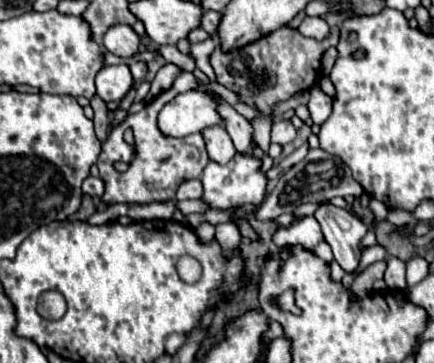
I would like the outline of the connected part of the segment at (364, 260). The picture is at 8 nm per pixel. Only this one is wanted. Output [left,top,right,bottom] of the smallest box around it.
[357,245,387,273]

